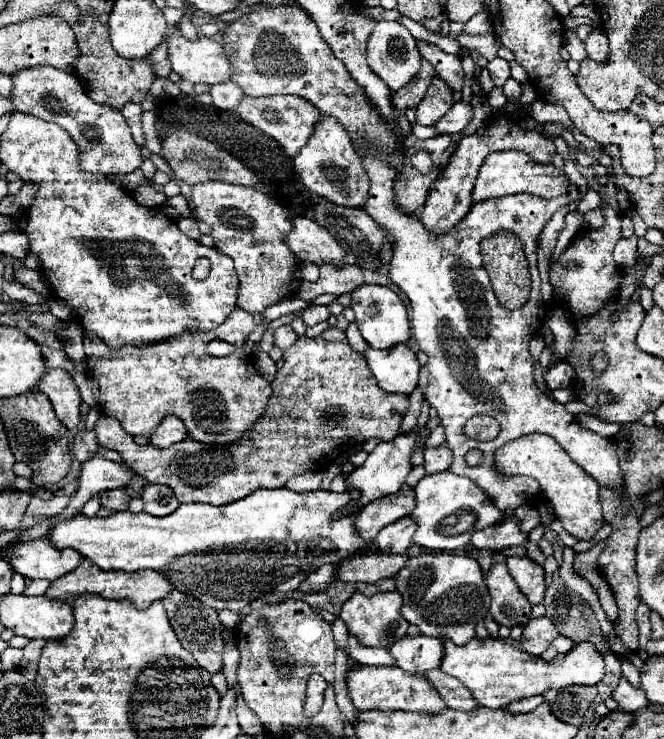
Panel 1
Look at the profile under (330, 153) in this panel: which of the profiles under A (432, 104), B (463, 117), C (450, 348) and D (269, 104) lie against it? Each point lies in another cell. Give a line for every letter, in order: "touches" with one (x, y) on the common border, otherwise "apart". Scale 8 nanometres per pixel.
A: apart
B: apart
C: touches (367, 174)
D: touches (308, 138)

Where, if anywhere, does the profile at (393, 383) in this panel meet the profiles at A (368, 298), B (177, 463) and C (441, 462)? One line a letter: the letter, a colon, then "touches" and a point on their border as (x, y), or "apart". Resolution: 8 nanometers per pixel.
A: touches (388, 348)
B: touches (377, 383)
C: apart

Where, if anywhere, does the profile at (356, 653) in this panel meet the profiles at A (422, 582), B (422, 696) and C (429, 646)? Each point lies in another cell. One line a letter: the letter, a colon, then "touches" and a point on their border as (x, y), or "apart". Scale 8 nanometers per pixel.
A: apart
B: touches (378, 666)
C: touches (391, 656)

